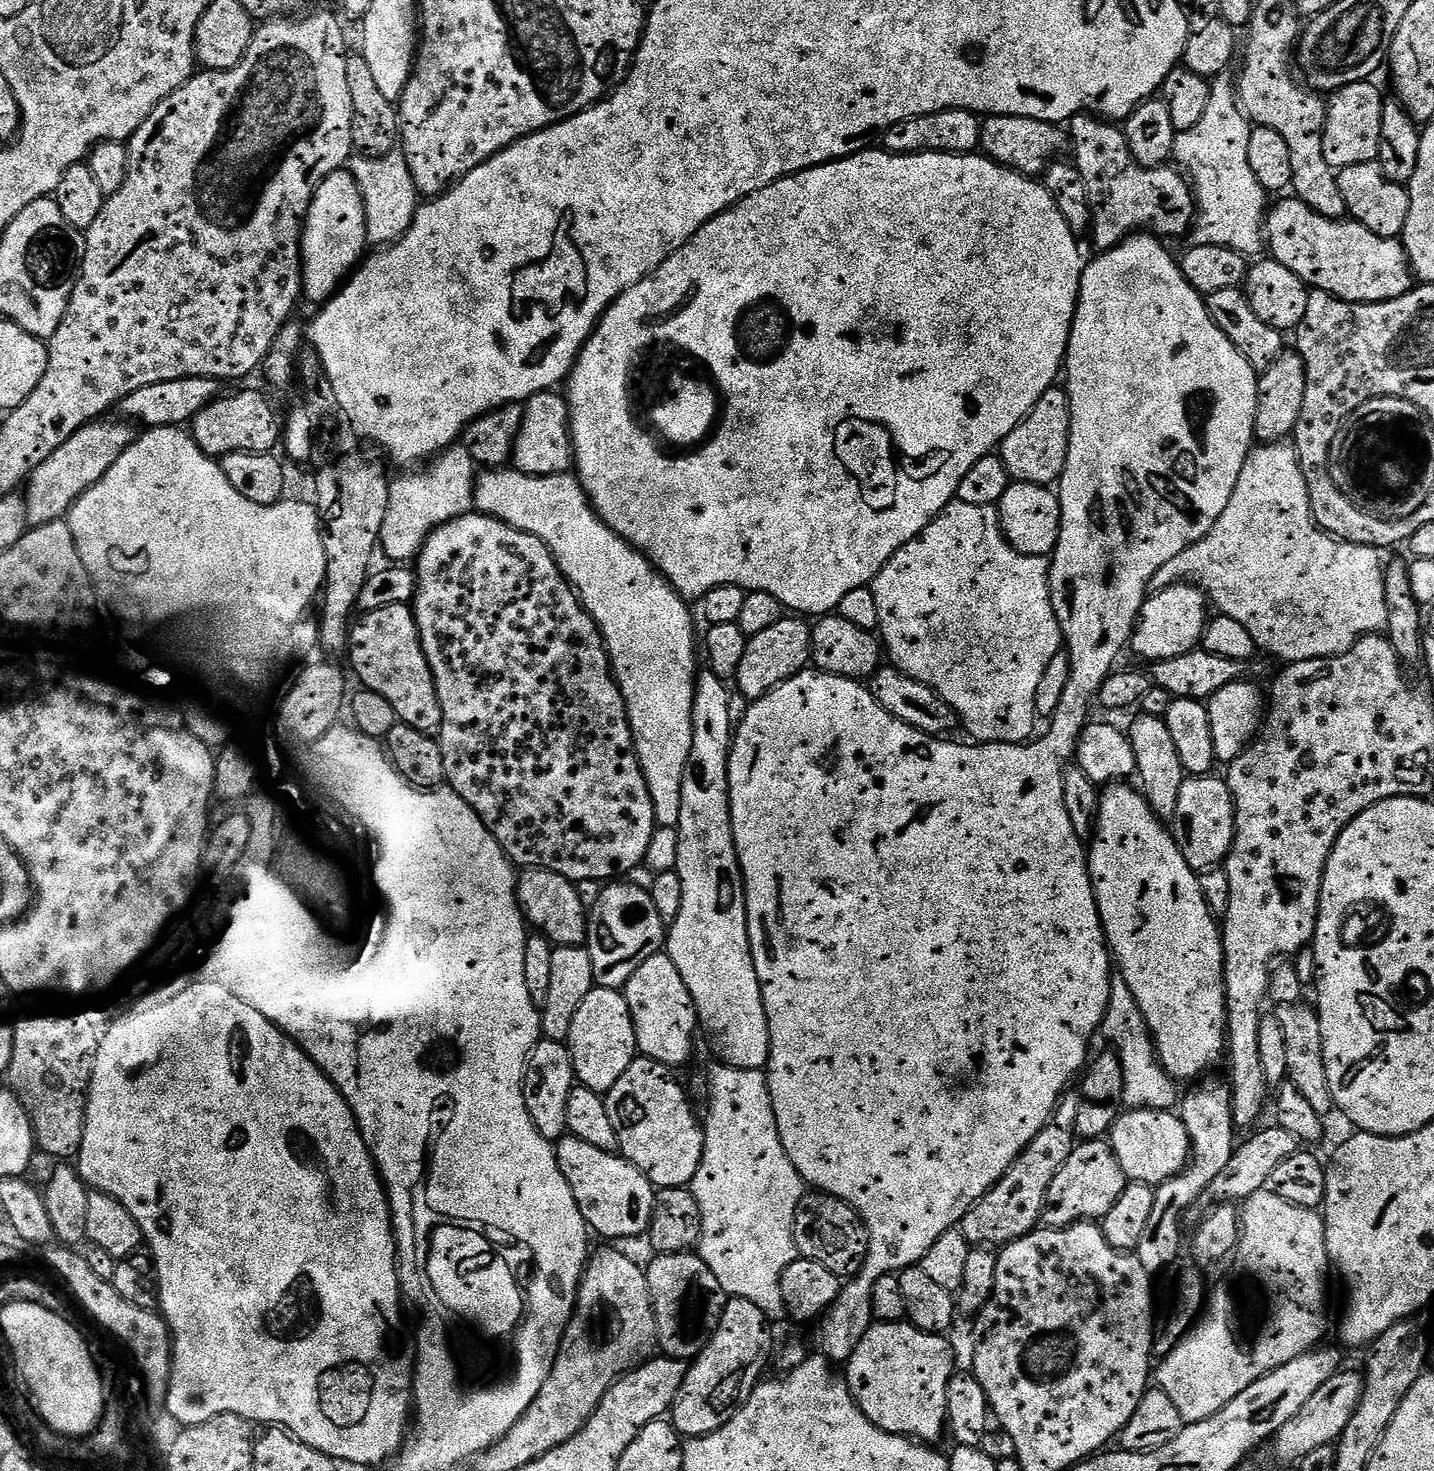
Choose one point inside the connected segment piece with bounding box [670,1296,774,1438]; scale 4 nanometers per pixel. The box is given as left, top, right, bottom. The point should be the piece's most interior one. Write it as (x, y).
(722, 1377)

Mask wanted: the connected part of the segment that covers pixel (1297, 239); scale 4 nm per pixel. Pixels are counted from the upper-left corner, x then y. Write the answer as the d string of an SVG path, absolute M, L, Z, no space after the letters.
M1299 198L1291 199L1280 200L1277 204L1275 201L1271 205L1266 216L1266 248L1271 259L1290 269L1309 289L1329 292L1331 296L1351 304L1377 304L1398 298L1413 288L1412 269L1408 266L1408 256L1399 239L1382 238L1351 218L1331 220L1303 204Z

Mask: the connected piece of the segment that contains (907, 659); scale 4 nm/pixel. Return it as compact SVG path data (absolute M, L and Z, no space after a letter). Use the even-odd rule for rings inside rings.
M959 498L948 504L906 546L902 546L882 566L882 570L872 579L870 585L874 598L878 601L878 618L880 626L878 635L895 667L901 668L910 678L930 686L956 712L961 721L968 723L968 732L973 741L981 744L1022 744L1033 739L1032 731L1036 728L1036 695L1041 695L1042 674L1053 661L1054 656L1062 650L1064 635L1060 632L1060 623L1052 605L1052 581L1050 579L1050 560L1047 556L1023 556L1004 536L1004 528L1000 524L1000 513L993 506L974 506L970 502L962 502Z

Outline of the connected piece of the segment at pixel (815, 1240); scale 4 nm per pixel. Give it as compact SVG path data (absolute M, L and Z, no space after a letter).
M805 1194L796 1211L794 1226L797 1253L803 1259L813 1260L841 1278L859 1274L868 1257L868 1228L855 1208L837 1196Z

